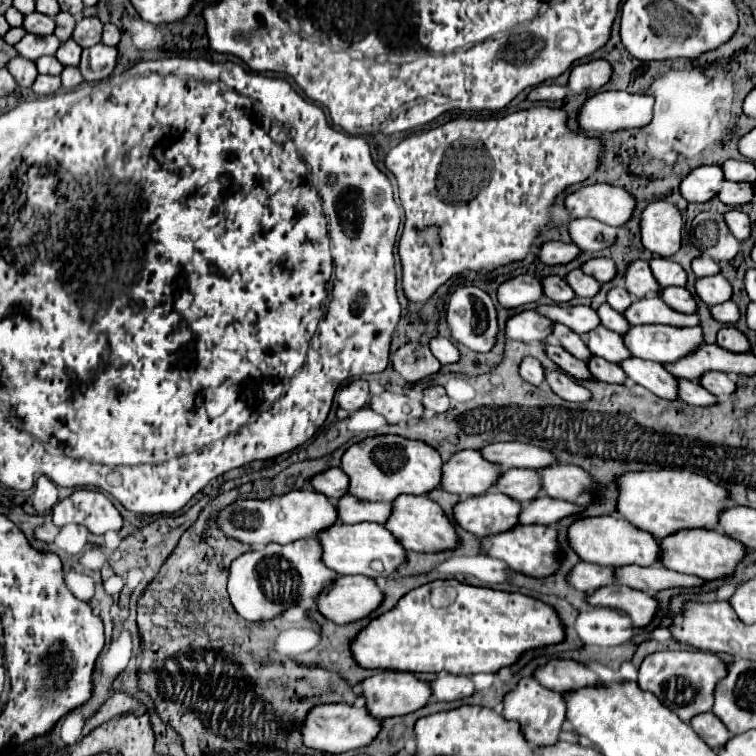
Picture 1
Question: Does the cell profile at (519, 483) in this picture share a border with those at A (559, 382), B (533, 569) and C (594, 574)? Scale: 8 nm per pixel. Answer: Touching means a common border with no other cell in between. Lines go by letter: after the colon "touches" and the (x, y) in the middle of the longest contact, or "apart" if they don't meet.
A: apart
B: apart
C: apart

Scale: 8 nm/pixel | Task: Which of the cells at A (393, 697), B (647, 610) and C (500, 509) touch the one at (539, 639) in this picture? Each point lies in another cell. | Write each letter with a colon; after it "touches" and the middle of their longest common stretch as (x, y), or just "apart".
A: touches (397, 670)
B: apart
C: apart

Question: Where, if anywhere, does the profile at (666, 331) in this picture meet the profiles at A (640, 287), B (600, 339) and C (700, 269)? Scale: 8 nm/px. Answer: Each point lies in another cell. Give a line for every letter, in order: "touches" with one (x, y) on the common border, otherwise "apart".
A: apart
B: touches (625, 345)
C: apart

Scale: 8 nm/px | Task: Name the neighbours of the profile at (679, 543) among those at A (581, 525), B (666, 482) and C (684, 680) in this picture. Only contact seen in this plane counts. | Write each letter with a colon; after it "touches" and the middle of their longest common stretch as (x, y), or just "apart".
A: touches (658, 552)
B: touches (688, 528)
C: apart

